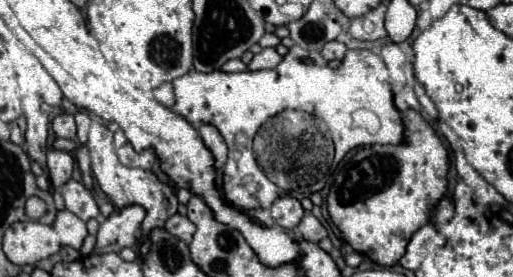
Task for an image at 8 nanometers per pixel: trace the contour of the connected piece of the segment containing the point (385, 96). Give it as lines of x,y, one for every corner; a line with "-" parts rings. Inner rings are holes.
293,46
283,60
271,70
245,70
245,72
209,72
201,74
189,70
185,76
179,76
173,82
175,88
175,106
173,112
181,114
193,128
201,124
213,124
227,148
229,158
223,168
223,194
233,204
241,204
249,210
271,208
273,200
281,190
259,170
253,156
253,136
259,126
269,118
287,108
305,110
319,116
333,138
335,144
335,162
339,162
353,146
363,144
401,144
403,124
401,114
393,104
393,90
387,78
387,66
379,54
371,50
347,50
339,68
329,68
327,60
319,52
305,52
-
303,58
311,58
311,64
305,64
-
359,108
375,112
381,120
381,130
377,134
357,134
351,132
351,114

